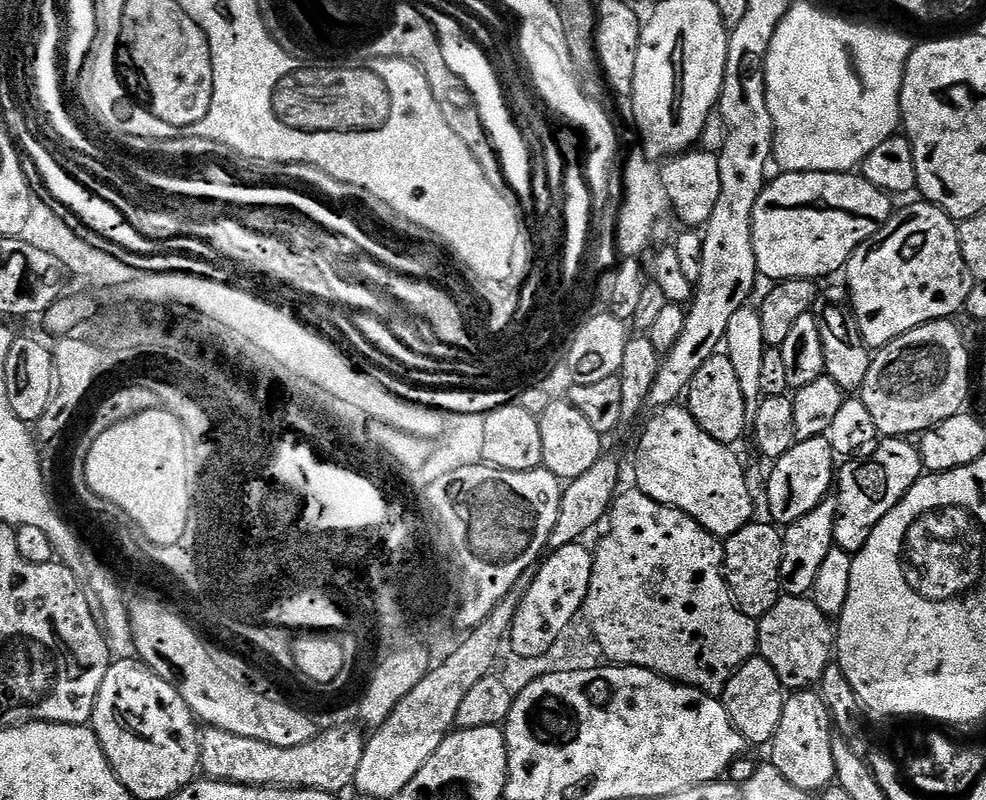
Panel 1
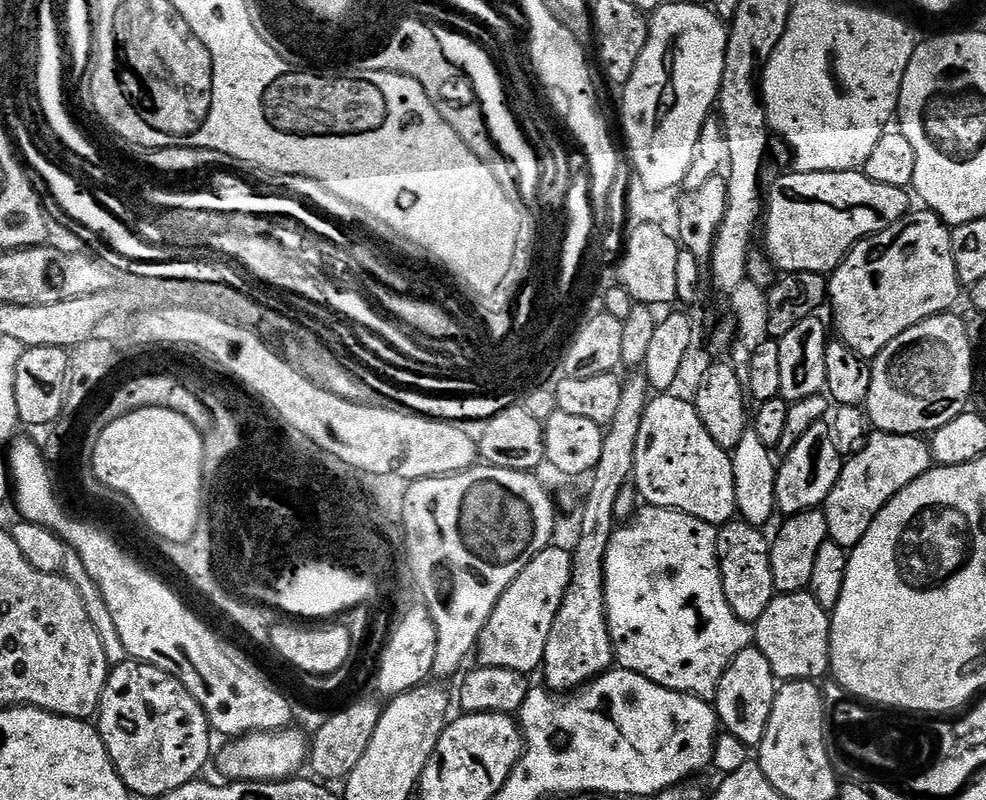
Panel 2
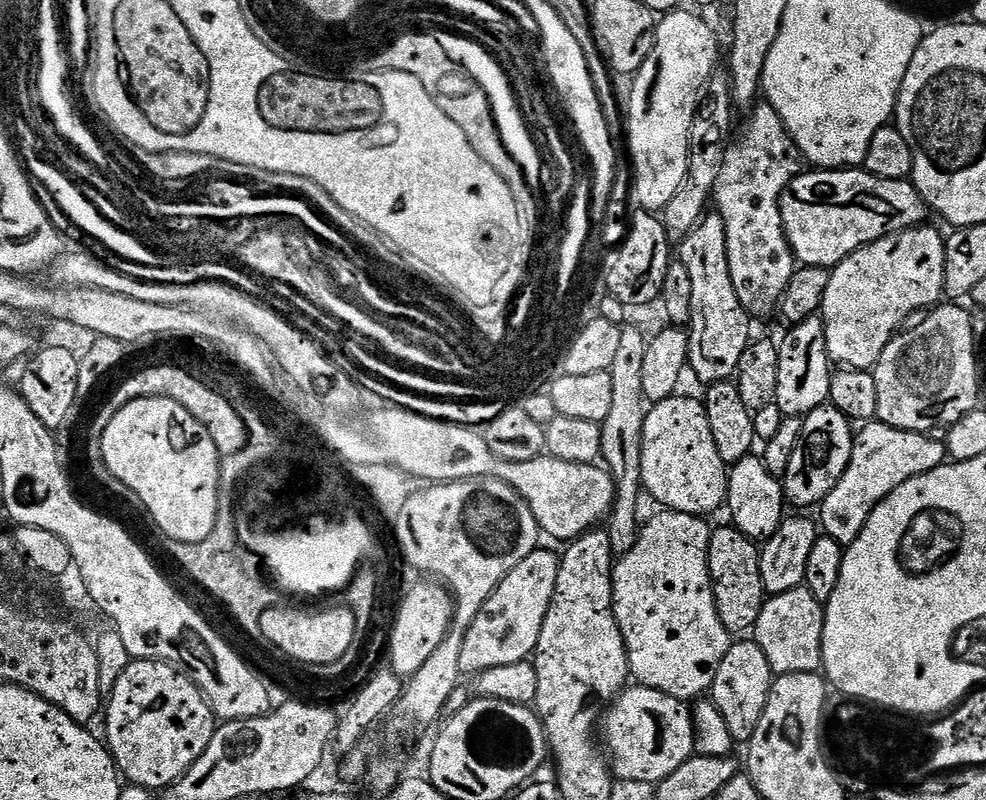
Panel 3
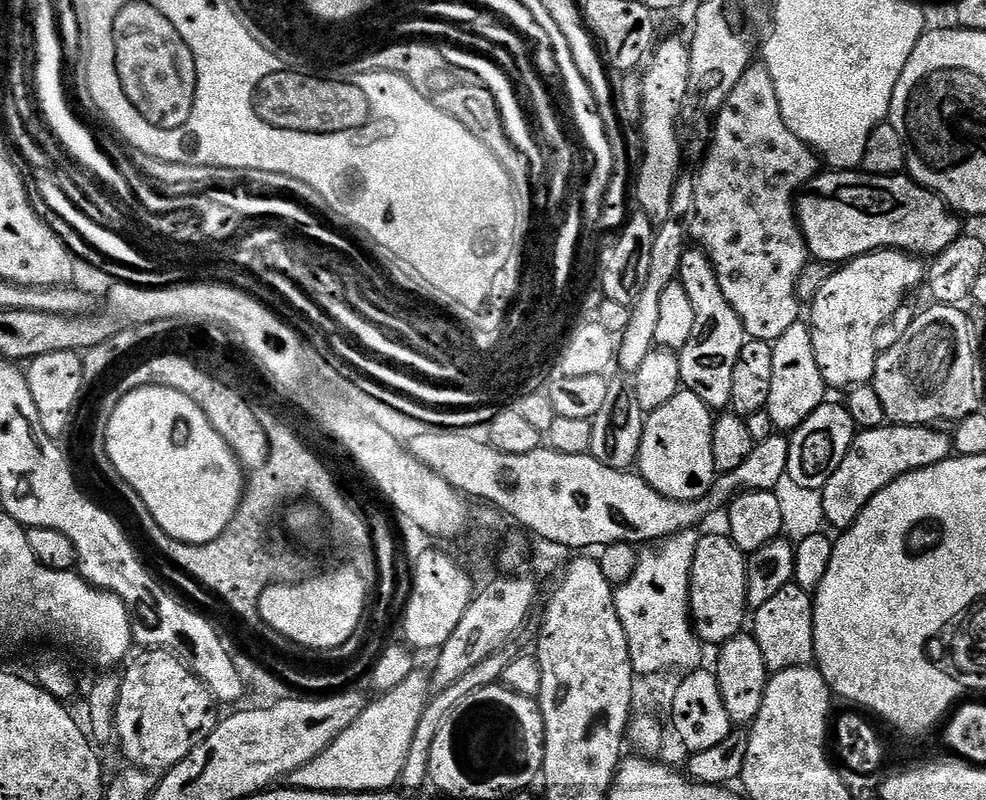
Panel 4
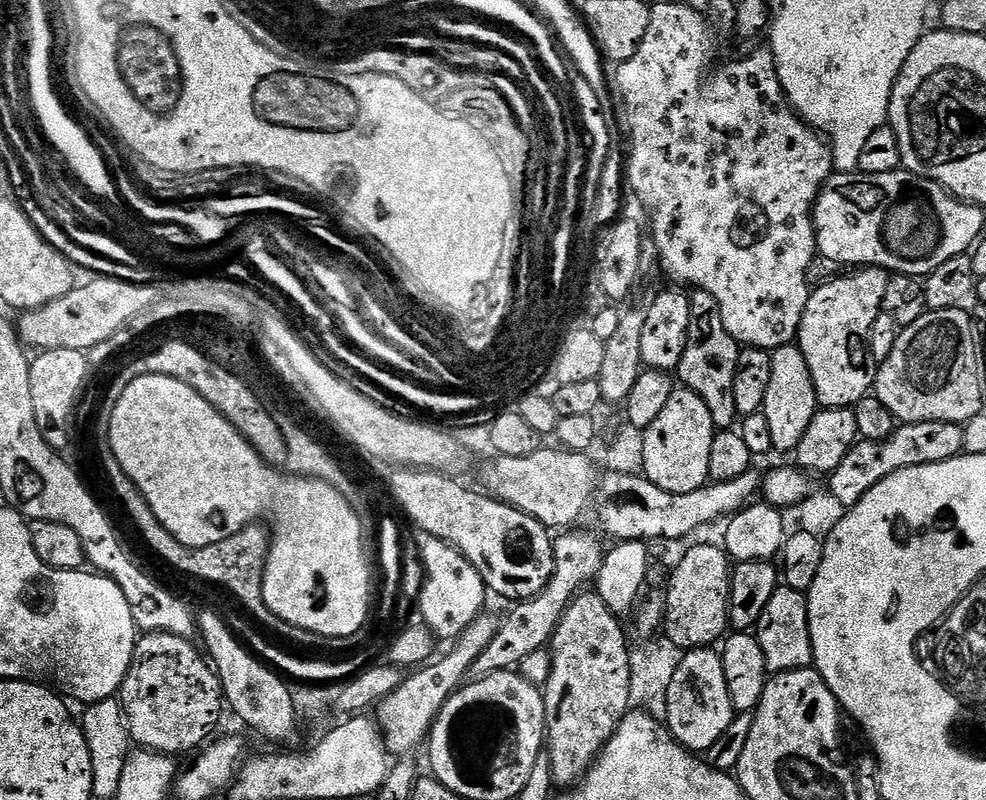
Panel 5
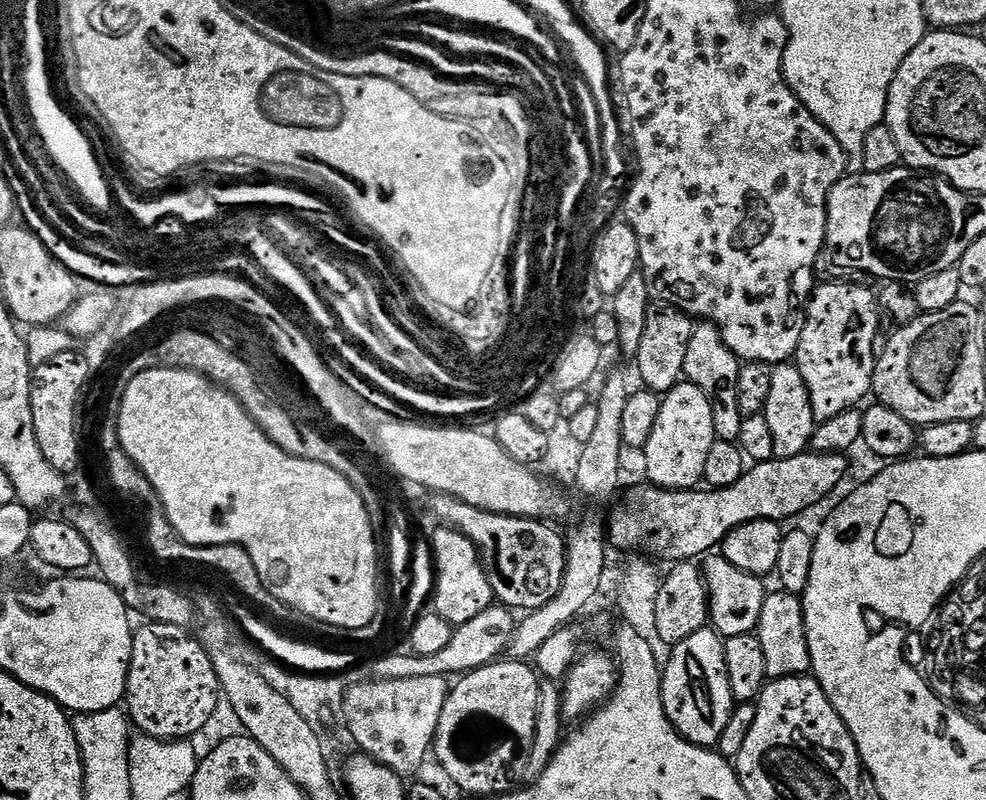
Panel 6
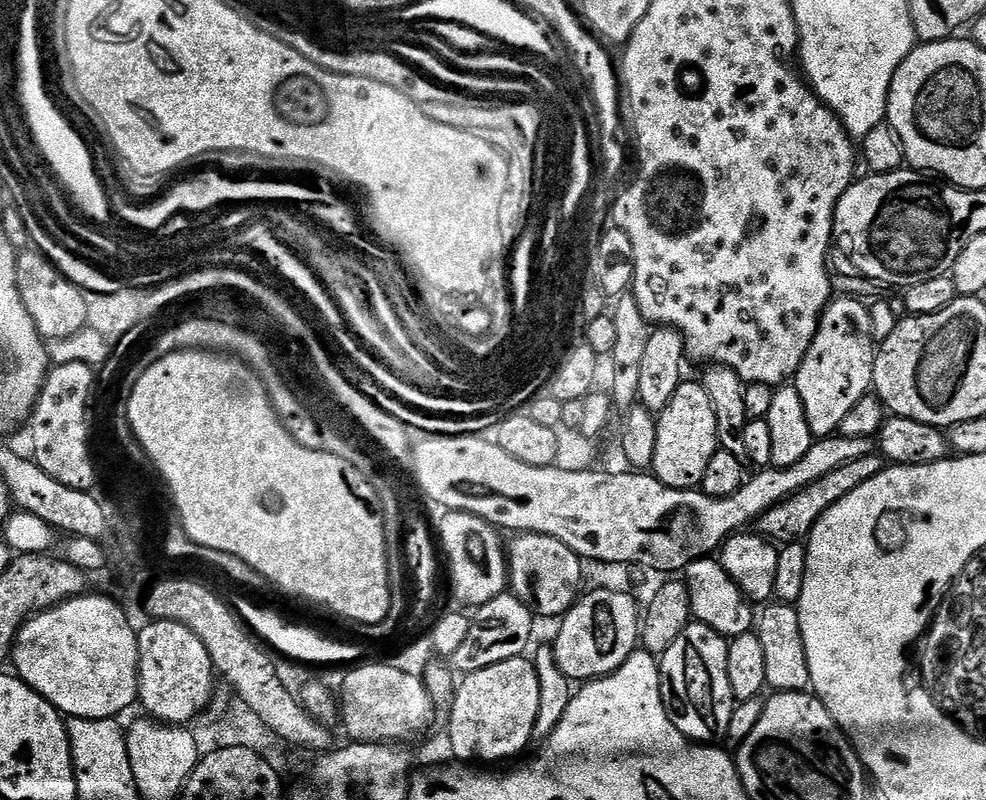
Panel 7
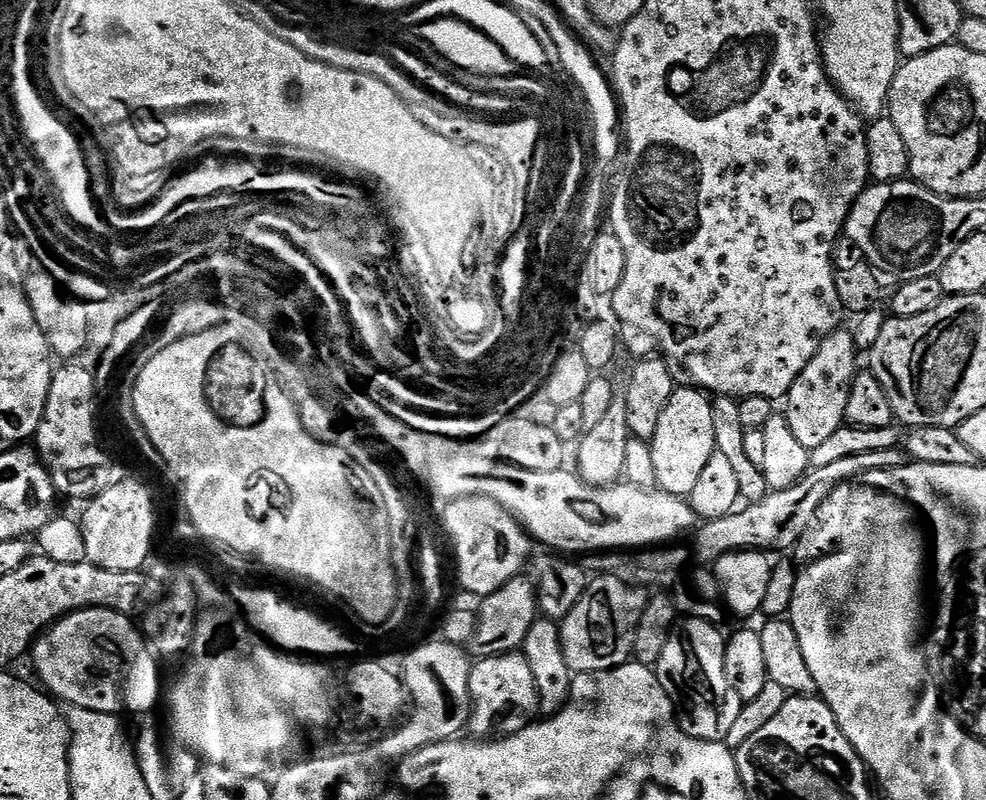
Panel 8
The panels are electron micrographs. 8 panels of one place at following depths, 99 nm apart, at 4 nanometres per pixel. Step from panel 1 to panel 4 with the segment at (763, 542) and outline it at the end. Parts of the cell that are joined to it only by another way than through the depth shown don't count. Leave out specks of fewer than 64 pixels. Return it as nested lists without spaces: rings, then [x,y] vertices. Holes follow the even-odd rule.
[[[720,532],[701,535],[698,550],[694,550],[694,566],[690,570],[692,626],[701,642],[713,646],[725,644],[730,642],[730,638],[741,635],[750,616],[746,598],[748,556],[731,536]]]

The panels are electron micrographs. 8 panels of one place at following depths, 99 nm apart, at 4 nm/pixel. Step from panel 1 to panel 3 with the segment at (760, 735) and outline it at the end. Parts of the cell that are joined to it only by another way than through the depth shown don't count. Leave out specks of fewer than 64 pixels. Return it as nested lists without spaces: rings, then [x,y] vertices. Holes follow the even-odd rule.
[[[740,638],[732,643],[726,658],[722,658],[716,668],[710,699],[714,706],[718,706],[718,714],[722,714],[722,719],[726,721],[733,741],[747,742],[754,738],[754,730],[758,730],[758,722],[762,722],[762,714],[770,698],[773,679],[770,662],[766,662],[766,654],[762,654],[755,639]]]

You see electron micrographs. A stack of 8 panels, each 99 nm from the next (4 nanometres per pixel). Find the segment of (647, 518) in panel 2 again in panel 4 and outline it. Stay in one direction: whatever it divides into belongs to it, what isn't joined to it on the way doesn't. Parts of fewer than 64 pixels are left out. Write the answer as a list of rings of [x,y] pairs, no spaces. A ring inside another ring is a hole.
[[[689,530],[641,547],[634,574],[615,589],[618,618],[626,630],[632,671],[637,677],[672,674],[675,668],[687,674],[701,667],[705,649],[692,626],[690,610],[690,570],[700,538],[699,531]]]

